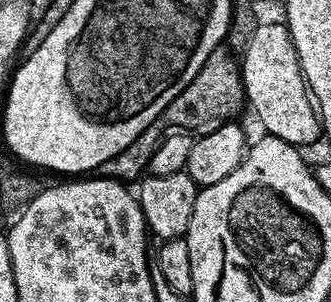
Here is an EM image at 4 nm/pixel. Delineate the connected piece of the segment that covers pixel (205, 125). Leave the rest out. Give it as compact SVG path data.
M226 48L209 52L209 60L201 64L201 72L193 76L191 83L159 113L159 117L149 124L149 128L145 128L145 132L141 132L141 136L137 136L137 140L133 140L133 144L129 144L129 148L125 148L125 152L121 152L117 158L107 162L106 173L117 176L118 181L124 184L130 183L130 178L138 179L139 170L148 169L155 145L169 128L189 130L196 136L208 134L217 128L234 123L238 119L235 117L242 112L243 106L245 110L246 102L247 93L243 87L240 59L236 55L234 58Z

